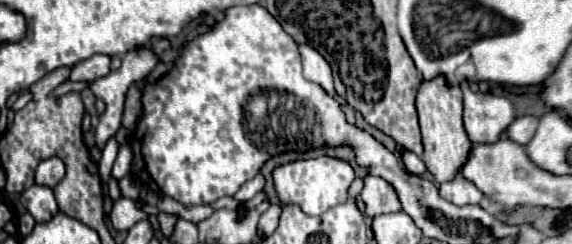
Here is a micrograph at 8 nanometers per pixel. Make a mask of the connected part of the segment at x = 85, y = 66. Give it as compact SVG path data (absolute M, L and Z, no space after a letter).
M97 55L97 57L91 57L89 61L81 61L77 69L71 69L69 79L71 81L95 81L109 73L109 63L111 63L109 55Z

